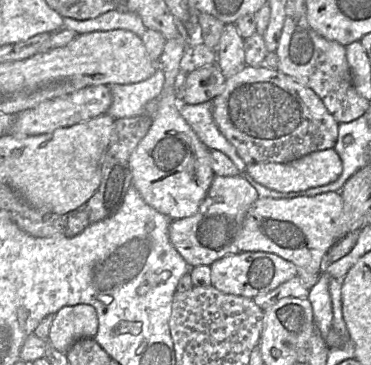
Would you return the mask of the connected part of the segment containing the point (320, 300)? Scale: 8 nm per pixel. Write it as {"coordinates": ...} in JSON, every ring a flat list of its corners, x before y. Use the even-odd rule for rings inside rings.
{"coordinates":[[325,270,322,271,317,283,309,290,308,300,311,303,315,325,321,336,326,339,332,328,332,302,329,292,331,275]]}

